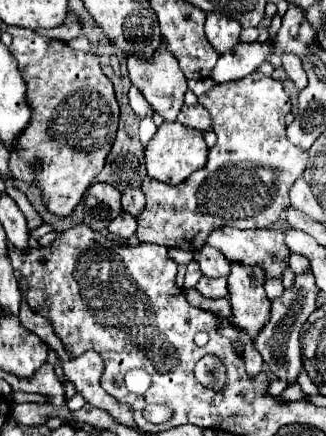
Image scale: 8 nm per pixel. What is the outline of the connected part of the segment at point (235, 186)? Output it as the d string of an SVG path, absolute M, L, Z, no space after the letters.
M255 72L237 82L217 84L207 94L199 96L199 104L211 116L217 144L209 148L207 164L177 186L157 182L149 176L143 178L141 190L147 198L147 204L145 210L137 216L137 238L141 242L153 242L165 248L183 248L195 252L205 246L205 238L209 236L209 232L221 226L271 228L279 220L281 212L289 208L289 190L293 182L305 172L309 156L307 150L297 148L293 142L289 142L285 134L285 116L291 112L291 100L279 80L273 80L263 72Z

